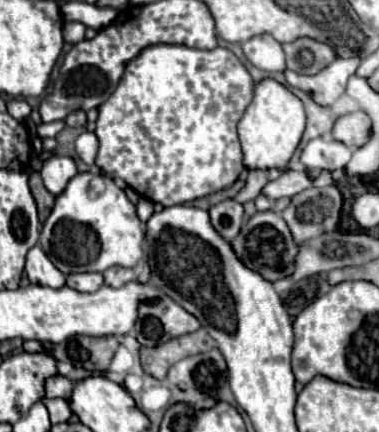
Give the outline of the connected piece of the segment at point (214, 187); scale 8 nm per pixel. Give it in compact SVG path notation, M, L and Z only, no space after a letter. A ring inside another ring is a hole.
M185 45L147 47L137 59L127 63L121 83L99 107L95 129L99 137L99 169L113 179L123 179L141 197L161 203L163 207L187 203L231 187L243 171L237 121L253 99L253 87L255 83L249 71L229 49L217 47L213 51L201 51ZM157 91L165 93L163 103Z

